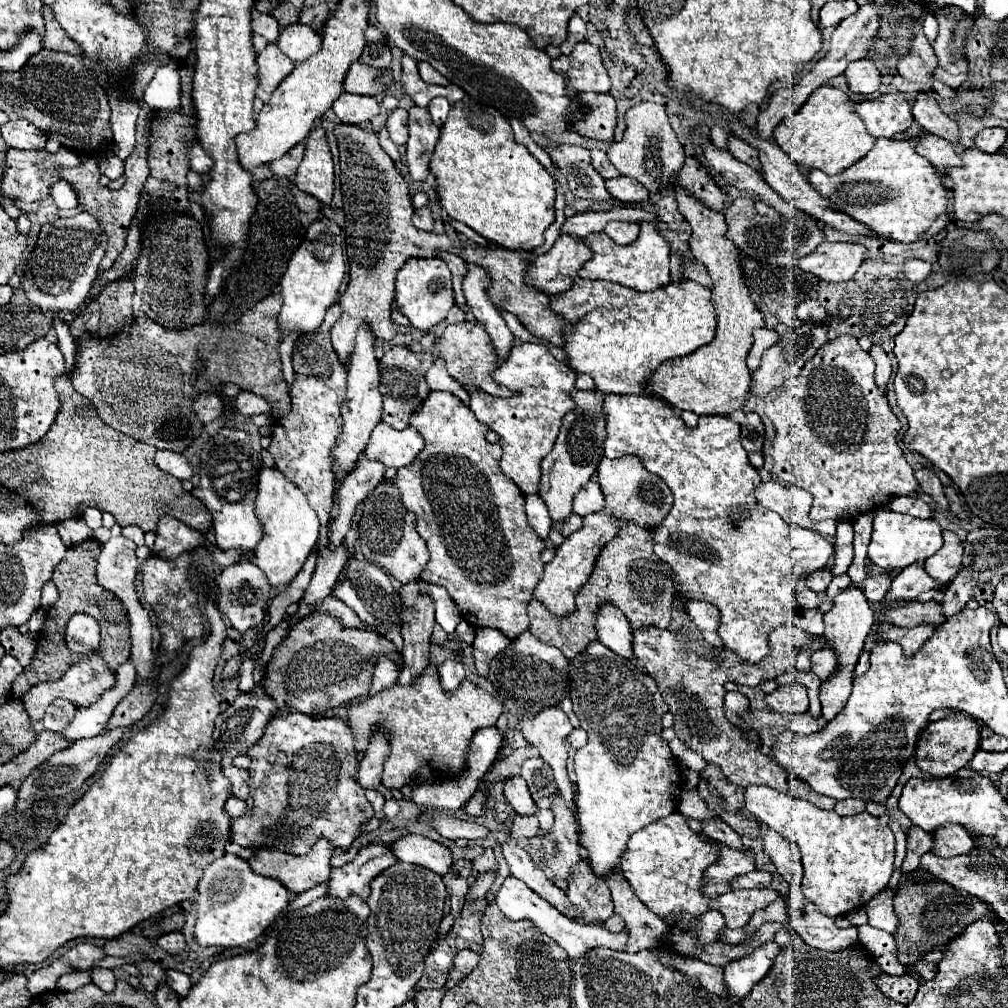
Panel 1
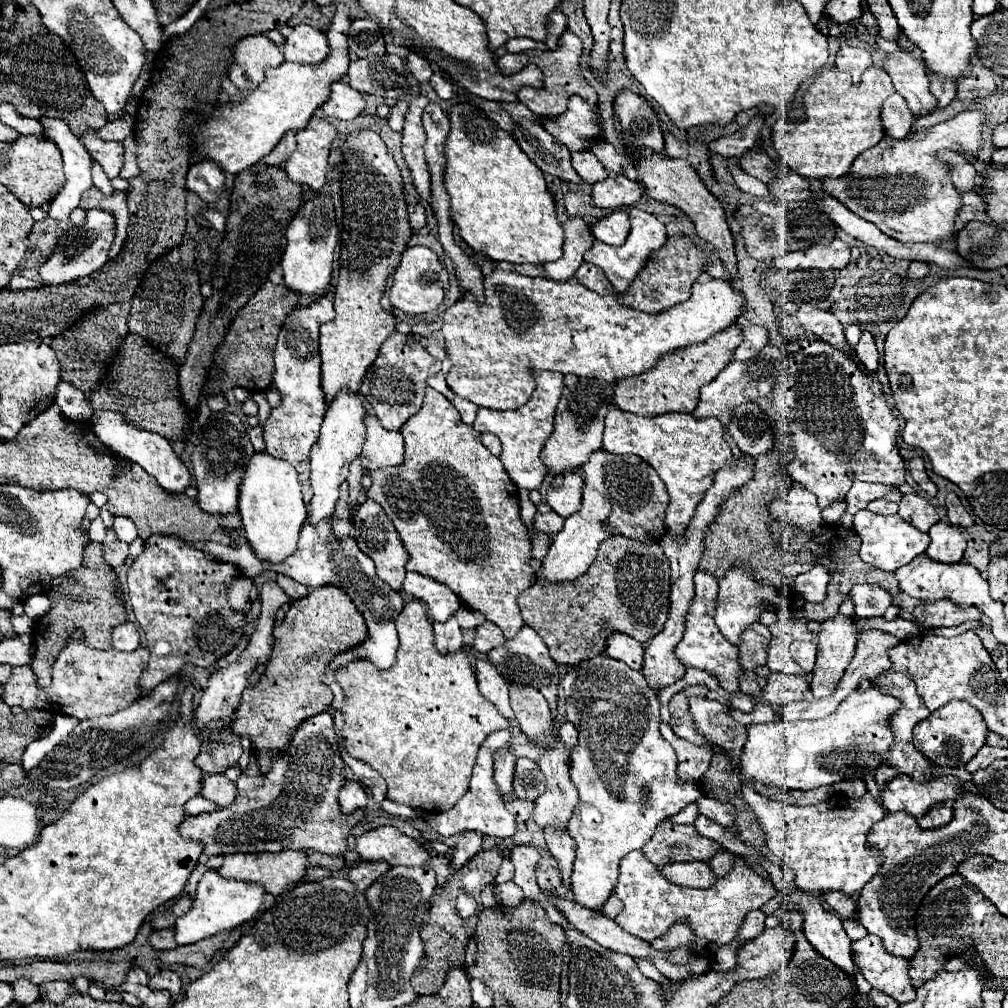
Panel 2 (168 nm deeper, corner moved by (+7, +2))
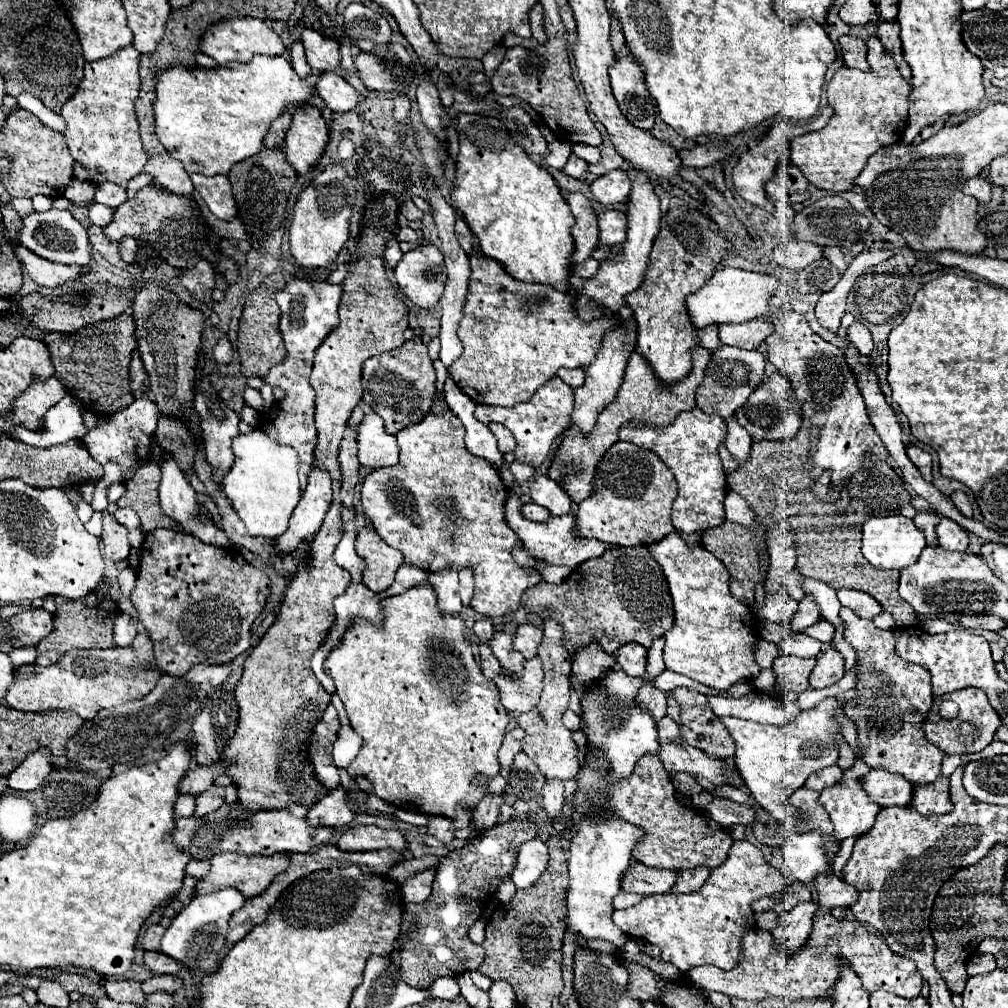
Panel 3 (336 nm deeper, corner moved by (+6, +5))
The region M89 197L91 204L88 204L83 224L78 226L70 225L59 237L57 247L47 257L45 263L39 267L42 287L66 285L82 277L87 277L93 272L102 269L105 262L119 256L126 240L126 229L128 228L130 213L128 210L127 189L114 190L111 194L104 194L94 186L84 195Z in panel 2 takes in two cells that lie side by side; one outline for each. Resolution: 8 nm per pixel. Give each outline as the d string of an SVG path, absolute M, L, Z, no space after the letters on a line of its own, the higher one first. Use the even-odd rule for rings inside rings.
M94 186L84 195L85 199L89 197L91 204L89 208L108 211L115 218L116 234L111 244L108 254L108 260L113 260L119 256L126 240L126 229L128 228L130 213L128 210L127 189L114 190L111 194L104 194L98 191Z
M87 208L83 224L70 225L59 237L57 247L47 257L45 263L39 267L42 287L66 285L82 277L87 277L93 272L102 269L108 262L108 254L116 234L115 218L108 211Z

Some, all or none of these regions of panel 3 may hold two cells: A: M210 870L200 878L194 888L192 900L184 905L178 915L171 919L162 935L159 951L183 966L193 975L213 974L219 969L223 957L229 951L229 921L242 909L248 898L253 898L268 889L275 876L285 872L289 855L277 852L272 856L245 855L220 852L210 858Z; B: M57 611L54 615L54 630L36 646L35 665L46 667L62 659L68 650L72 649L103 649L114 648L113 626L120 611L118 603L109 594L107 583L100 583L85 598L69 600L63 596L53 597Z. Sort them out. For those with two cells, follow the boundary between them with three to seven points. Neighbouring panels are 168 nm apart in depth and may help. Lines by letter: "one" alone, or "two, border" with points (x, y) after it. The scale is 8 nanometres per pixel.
A: two, border (194, 896), (226, 887), (235, 887), (247, 898)
B: one

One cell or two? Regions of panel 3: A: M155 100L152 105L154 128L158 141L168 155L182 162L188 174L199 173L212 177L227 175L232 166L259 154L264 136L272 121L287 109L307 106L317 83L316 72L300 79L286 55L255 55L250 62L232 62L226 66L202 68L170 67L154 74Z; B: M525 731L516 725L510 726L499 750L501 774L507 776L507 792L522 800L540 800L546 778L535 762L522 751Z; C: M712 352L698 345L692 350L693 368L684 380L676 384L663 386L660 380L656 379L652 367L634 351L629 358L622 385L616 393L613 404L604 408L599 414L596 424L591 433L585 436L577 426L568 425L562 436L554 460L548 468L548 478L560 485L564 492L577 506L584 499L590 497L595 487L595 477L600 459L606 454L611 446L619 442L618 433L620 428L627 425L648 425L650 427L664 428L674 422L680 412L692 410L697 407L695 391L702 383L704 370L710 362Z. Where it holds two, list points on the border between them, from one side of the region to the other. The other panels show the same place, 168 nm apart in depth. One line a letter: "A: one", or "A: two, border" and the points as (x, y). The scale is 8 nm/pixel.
A: one
B: two, border (521, 751), (513, 758), (507, 776)
C: one

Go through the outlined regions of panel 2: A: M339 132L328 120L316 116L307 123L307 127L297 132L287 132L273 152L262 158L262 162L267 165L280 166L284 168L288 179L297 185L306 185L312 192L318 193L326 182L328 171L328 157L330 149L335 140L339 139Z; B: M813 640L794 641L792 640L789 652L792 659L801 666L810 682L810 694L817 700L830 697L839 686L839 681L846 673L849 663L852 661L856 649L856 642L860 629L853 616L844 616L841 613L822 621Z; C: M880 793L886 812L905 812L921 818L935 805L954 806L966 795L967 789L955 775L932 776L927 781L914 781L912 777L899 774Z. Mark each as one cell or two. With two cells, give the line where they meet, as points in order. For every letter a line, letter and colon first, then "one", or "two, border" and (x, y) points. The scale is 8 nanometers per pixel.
A: two, border (295, 132), (295, 148), (284, 163), (284, 167)
B: two, border (815, 639), (815, 661), (808, 676)
C: one

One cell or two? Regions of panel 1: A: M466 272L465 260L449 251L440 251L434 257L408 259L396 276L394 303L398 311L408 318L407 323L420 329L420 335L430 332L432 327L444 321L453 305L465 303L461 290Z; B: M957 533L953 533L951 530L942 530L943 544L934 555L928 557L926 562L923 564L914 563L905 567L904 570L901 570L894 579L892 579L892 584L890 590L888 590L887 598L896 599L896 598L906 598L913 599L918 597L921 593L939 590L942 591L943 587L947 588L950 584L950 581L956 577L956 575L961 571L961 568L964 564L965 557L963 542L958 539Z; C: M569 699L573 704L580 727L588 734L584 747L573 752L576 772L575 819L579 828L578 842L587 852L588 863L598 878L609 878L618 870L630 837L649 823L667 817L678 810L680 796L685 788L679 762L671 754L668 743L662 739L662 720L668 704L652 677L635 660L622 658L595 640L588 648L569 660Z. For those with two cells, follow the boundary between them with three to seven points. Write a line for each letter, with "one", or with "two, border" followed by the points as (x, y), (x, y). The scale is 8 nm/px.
A: two, border (437, 256), (445, 262), (450, 272), (455, 303)
B: two, border (923, 564), (924, 569), (934, 579), (943, 585), (945, 583), (948, 584)
C: one

